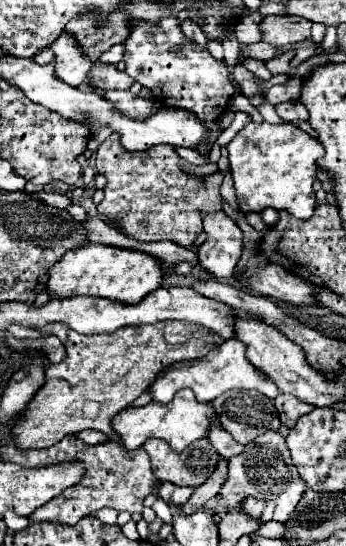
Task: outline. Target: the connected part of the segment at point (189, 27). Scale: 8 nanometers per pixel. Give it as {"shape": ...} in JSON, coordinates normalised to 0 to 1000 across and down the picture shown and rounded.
{"shape":[[[540,35],[523,48],[532,62],[581,88],[598,90],[598,68],[581,51],[558,38]]]}

